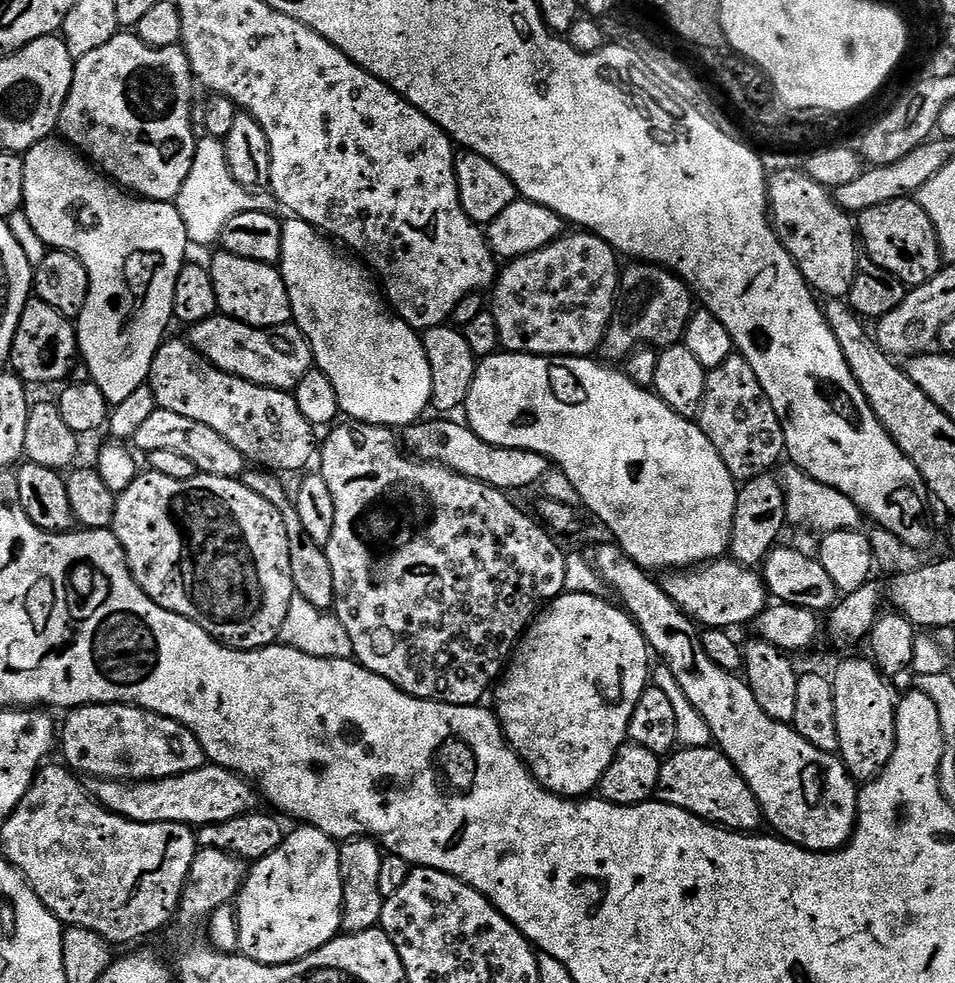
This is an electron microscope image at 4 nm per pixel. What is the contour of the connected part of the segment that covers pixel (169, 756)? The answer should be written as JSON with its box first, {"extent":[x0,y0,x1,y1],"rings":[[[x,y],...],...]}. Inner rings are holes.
{"extent":[62,704,206,782],"rings":[[[86,704],[82,708],[73,708],[67,713],[68,721],[62,724],[62,748],[64,744],[63,763],[67,765],[73,773],[81,774],[85,777],[101,776],[103,780],[126,780],[135,782],[138,780],[162,780],[168,776],[178,776],[183,772],[198,770],[203,768],[206,763],[204,747],[198,742],[198,738],[189,730],[183,728],[177,720],[171,720],[165,716],[159,716],[156,712],[147,712],[145,708],[137,708],[130,704]]]}

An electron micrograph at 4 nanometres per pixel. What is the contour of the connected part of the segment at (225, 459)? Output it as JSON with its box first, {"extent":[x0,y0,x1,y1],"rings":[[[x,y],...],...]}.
{"extent":[134,408,246,480],"rings":[[[157,408],[154,414],[150,414],[150,418],[142,422],[134,444],[137,444],[144,454],[154,450],[174,450],[174,454],[190,458],[197,473],[205,476],[221,476],[235,480],[243,477],[246,471],[244,455],[234,450],[234,446],[230,446],[230,442],[226,442],[226,438],[222,438],[218,430],[210,430],[210,426],[202,426],[202,422],[194,422],[194,418],[182,418],[182,414],[173,414],[171,410]]]}

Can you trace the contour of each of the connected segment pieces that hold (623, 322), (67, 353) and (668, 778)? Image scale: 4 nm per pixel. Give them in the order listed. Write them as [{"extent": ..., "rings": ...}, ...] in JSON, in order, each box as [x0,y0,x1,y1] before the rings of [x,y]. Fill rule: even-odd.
[{"extent":[602,262,694,362],"rings":[[[632,262],[620,273],[620,295],[616,313],[604,335],[602,352],[612,362],[624,362],[632,353],[651,346],[663,350],[684,339],[684,331],[694,311],[694,293],[688,283],[659,264]],[[620,360],[620,361],[616,361]]]},{"extent":[10,299,77,385],"rings":[[[29,299],[14,334],[10,357],[11,371],[29,385],[52,384],[55,380],[67,381],[73,375],[77,364],[75,323],[69,317],[58,314],[58,310],[46,306],[46,302]]]},{"extent":[656,746,764,833],"rings":[[[715,746],[673,751],[661,763],[656,796],[659,803],[678,806],[708,824],[731,828],[734,832],[755,833],[764,820],[758,798],[754,798],[750,786],[746,786],[730,758]]]}]

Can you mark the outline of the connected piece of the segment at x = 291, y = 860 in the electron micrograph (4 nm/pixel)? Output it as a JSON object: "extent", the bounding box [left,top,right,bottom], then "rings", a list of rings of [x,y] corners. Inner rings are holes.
{"extent":[234,826,344,964],"rings":[[[296,826],[296,829],[285,835],[282,846],[274,850],[274,854],[266,854],[266,858],[255,861],[247,869],[244,884],[240,888],[240,894],[234,901],[234,911],[238,922],[238,949],[239,955],[245,956],[247,960],[257,960],[259,964],[292,964],[295,960],[304,960],[312,952],[325,948],[331,940],[341,935],[344,927],[344,871],[340,869],[340,844],[332,840],[322,830],[311,826]]]}

